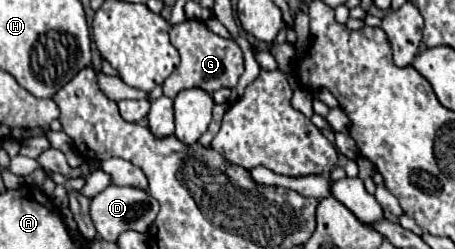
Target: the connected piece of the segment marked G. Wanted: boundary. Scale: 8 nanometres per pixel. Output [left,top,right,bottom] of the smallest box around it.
[164,20,244,98]

